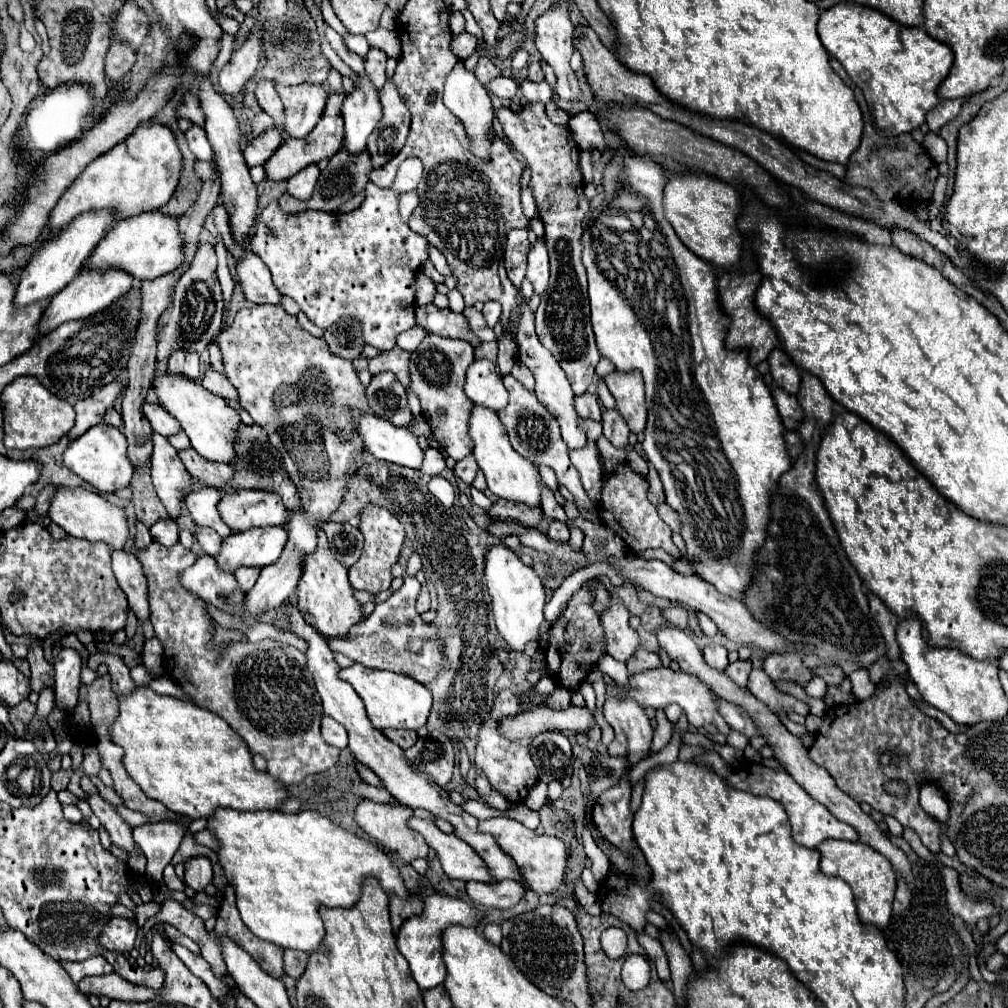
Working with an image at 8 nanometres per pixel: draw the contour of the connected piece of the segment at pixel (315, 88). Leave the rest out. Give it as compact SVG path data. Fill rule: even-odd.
M278 83L276 93L286 111L286 133L290 137L306 137L324 111L328 97L326 89L316 83L300 83L296 87L284 87Z

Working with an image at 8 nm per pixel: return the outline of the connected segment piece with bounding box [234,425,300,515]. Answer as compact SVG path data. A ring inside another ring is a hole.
M242 425L238 437L242 437L242 441L238 441L238 455L240 455L240 463L236 465L234 471L234 489L266 489L266 491L276 491L280 493L286 509L290 515L294 515L300 507L298 501L298 489L296 485L288 479L286 471L282 469L282 455L274 453L274 449L270 449L270 441L266 437L266 431L258 425Z

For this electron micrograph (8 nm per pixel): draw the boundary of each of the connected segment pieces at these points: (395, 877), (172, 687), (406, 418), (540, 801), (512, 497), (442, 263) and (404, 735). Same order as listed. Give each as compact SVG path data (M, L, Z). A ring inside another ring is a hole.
M218 809L212 819L208 819L208 829L212 829L220 841L218 857L220 865L228 877L228 883L236 889L238 911L246 927L260 939L280 945L284 949L298 949L306 953L322 951L328 953L324 945L324 925L318 909L324 907L354 907L362 893L364 877L372 875L380 881L388 895L398 897L422 897L420 893L410 893L404 887L398 867L392 863L390 855L374 841L358 837L346 831L342 825L332 823L318 811L300 811L288 815L282 811L236 811Z
M160 677L160 679L152 681L152 683L148 683L148 687L152 687L152 691L156 691L160 695L172 695L172 697L178 697L178 699L188 699L188 695L182 691L182 687L176 685L168 677Z
M384 371L372 377L370 385L366 387L366 395L374 413L394 425L410 425L412 413L406 401L406 389L400 385L394 373Z
M538 781L538 783L534 785L534 789L530 789L530 793L528 793L528 797L526 797L524 803L526 803L530 809L540 811L540 809L548 803L548 785L546 785L544 781Z
M474 405L470 415L470 437L474 439L474 457L480 469L486 475L488 489L498 497L512 503L520 503L526 507L540 507L542 503L542 477L534 463L526 461L518 455L508 439L506 427L500 423L498 415L492 409L484 409L482 405Z
M430 247L430 261L434 263L434 267L436 267L444 277L450 277L450 275L452 275L452 269L450 269L446 257L444 257L436 247Z
M382 729L382 733L402 749L410 749L418 739L418 733L412 729Z

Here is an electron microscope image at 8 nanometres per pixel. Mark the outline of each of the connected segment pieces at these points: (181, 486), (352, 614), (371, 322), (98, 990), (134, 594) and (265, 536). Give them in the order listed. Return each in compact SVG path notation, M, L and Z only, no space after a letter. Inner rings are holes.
M154 433L152 441L154 441L154 453L150 457L152 483L168 515L172 519L178 519L182 515L182 501L186 493L192 489L190 475L186 473L186 467L182 465L176 449L168 443L166 437Z
M318 533L318 539L320 539L320 543L316 547L316 553L312 553L306 559L304 573L302 573L298 589L296 589L298 609L302 611L304 619L310 625L314 625L322 635L328 635L328 637L346 637L348 631L358 621L364 621L362 605L354 597L354 589L352 589L352 585L348 581L348 569L334 559L334 555L330 551L330 545L326 541L326 535Z
M406 159L390 187L382 189L370 181L366 199L350 213L286 215L272 203L256 221L250 249L270 269L276 289L292 297L316 327L328 329L342 317L354 317L362 323L364 341L388 351L402 331L416 325L414 279L428 261L428 239L414 233L398 211L398 197L416 191L420 177L422 161Z
M118 973L100 975L100 977L84 977L78 987L82 987L82 993L92 993L96 997L110 997L120 1001L152 1001L160 995L160 989L148 989L134 983L128 983Z
M112 551L112 569L118 579L120 589L126 593L128 607L136 613L140 621L150 617L150 603L148 603L148 581L140 561L128 551Z
M256 527L256 529L240 531L240 533L234 533L224 539L222 551L216 557L216 563L220 565L220 569L230 571L230 573L234 573L240 565L264 567L264 565L274 563L280 557L284 545L286 545L286 529L284 527Z

